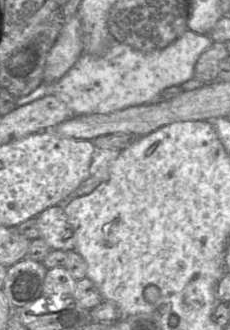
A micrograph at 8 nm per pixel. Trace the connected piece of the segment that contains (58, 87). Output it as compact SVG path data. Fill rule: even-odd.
M187 30L180 38L154 52L141 52L130 46L117 43L112 38L112 46L102 56L83 54L75 65L53 85L41 84L29 95L16 101L16 108L38 100L47 94L52 94L63 101L72 112L72 116L90 114L109 114L128 107L148 104L158 101L162 91L173 85L182 83L194 77L194 68L199 56L212 45L213 41L208 34L199 34Z

